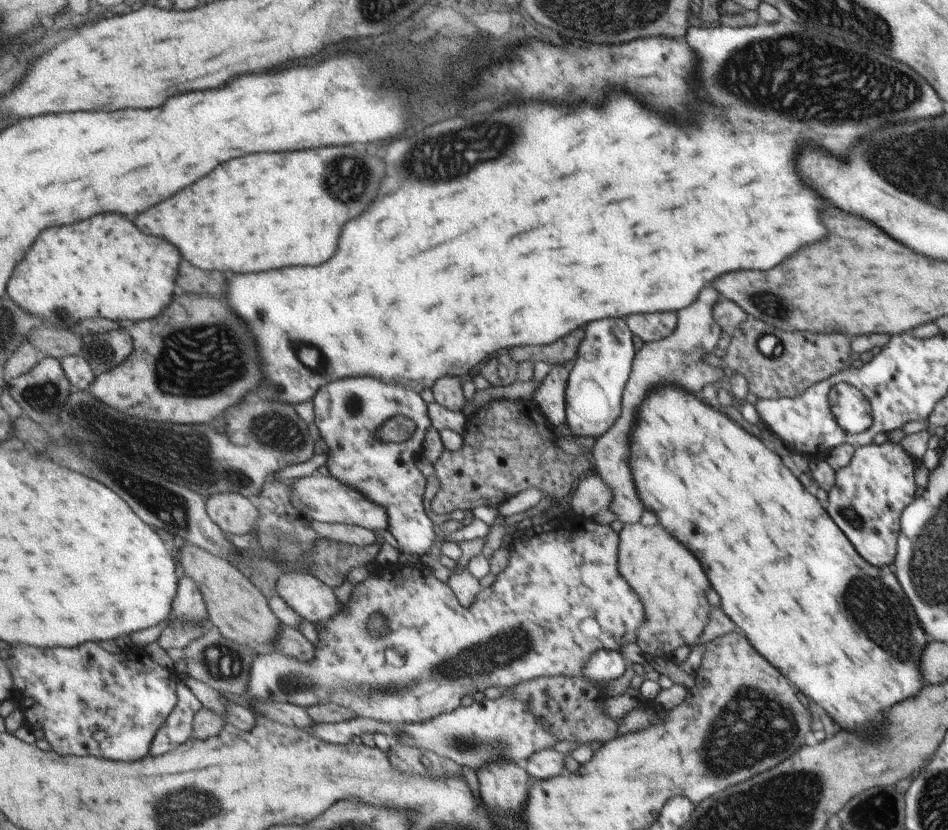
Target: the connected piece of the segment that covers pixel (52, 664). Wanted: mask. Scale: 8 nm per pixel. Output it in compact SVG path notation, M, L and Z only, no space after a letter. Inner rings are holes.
M96 641L75 647L14 645L8 662L16 679L16 695L26 704L30 720L36 728L42 728L54 750L65 757L98 757L125 763L144 760L150 756L154 739L179 703L182 676L175 669L160 666L146 651L138 657L129 649L112 654Z

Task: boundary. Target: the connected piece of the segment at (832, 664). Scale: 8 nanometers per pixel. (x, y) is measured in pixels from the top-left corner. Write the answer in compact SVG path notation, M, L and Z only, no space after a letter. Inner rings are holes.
M656 388L656 392L652 392L652 396L648 396L644 402L644 408L640 408L640 414L636 414L636 444L632 444L632 464L636 464L636 488L640 488L639 496L644 496L643 502L648 504L648 510L656 514L668 532L676 532L676 536L680 536L680 540L684 540L684 544L688 544L688 548L692 548L692 552L704 560L704 568L708 568L708 580L712 580L712 588L720 596L724 614L734 620L736 626L744 628L744 632L748 632L748 640L752 640L752 644L756 644L756 648L760 648L760 652L764 652L764 656L768 656L768 660L772 660L772 664L776 664L776 668L780 668L780 672L784 672L796 684L796 688L800 688L800 692L820 704L834 722L848 730L868 734L874 730L878 714L896 702L918 694L922 686L918 660L926 646L926 634L920 628L912 606L908 608L910 602L902 592L896 576L892 574L891 567L870 566L826 514L820 502L782 464L780 456L762 444L762 440L748 434L720 410L708 406L682 388Z

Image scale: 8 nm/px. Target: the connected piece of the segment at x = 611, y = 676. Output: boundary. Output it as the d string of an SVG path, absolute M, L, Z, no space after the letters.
M597 650L582 670L582 676L596 683L608 683L624 674L626 662L617 650Z

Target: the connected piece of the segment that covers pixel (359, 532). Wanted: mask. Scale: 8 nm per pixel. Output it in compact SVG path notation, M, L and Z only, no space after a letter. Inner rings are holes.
M315 521L311 525L321 538L327 538L332 544L344 542L346 544L366 546L367 544L374 544L376 540L376 534L374 534L374 531L365 529L360 525L323 523L322 521Z

